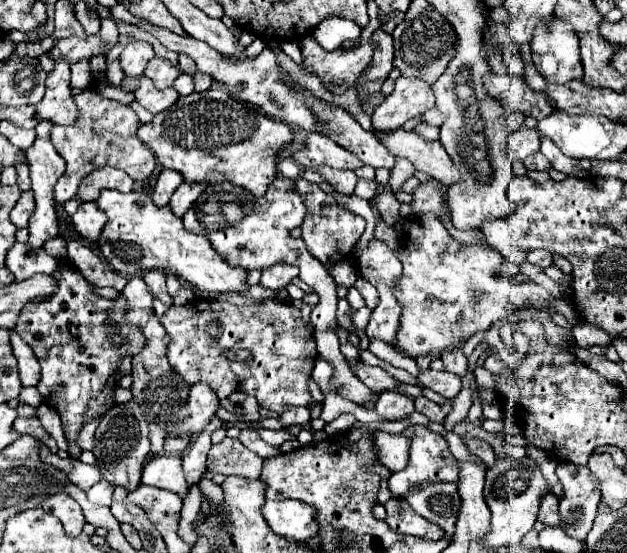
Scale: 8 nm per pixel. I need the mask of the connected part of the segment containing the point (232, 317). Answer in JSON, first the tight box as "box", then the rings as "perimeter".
{"box":[155,300,317,414],"perimeter":[[[155,300],[155,314],[171,336],[167,350],[169,364],[177,374],[181,374],[187,384],[193,386],[197,382],[207,382],[219,398],[227,398],[231,392],[239,390],[255,396],[261,408],[275,410],[277,414],[283,414],[291,406],[309,408],[311,392],[307,388],[307,382],[317,360],[315,338],[303,324],[299,308],[295,308],[293,304],[267,300],[259,306],[235,306],[221,300],[193,300],[183,306],[163,306],[159,300]]]}

